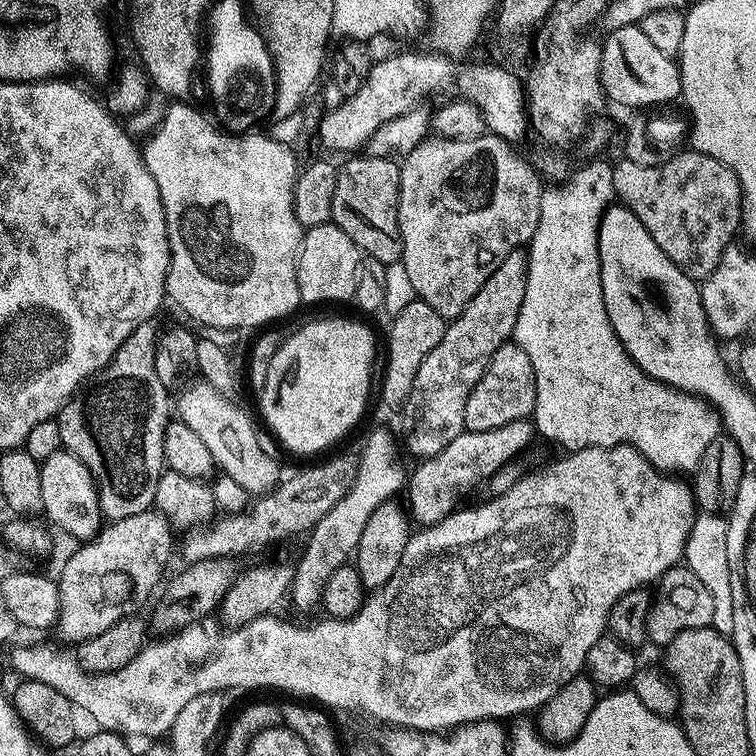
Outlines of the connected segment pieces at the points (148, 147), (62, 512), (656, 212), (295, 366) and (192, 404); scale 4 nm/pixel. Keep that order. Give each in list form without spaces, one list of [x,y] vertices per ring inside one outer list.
[[[172,102],[164,109],[164,117],[160,125],[143,141],[142,151],[144,165],[150,174],[154,174],[154,182],[158,182],[158,194],[162,198],[162,210],[166,214],[168,227],[168,245],[170,246],[170,266],[168,277],[164,283],[166,296],[173,300],[192,320],[197,320],[204,328],[240,328],[263,329],[275,325],[283,316],[288,316],[296,307],[301,307],[302,301],[298,290],[296,277],[296,255],[300,252],[300,237],[302,229],[294,214],[294,186],[298,175],[298,163],[293,149],[289,145],[278,142],[271,134],[252,136],[256,134],[233,134],[223,127],[211,115],[203,116],[192,102]]]
[[[61,450],[42,461],[40,477],[43,515],[48,516],[47,523],[57,524],[62,531],[77,536],[77,541],[87,542],[93,539],[102,527],[102,517],[100,503],[96,497],[96,483],[92,481],[92,475],[86,465],[74,453]]]
[[[695,150],[687,151],[677,151],[656,168],[638,166],[638,162],[630,162],[623,158],[617,159],[612,166],[615,199],[625,204],[634,214],[638,214],[638,222],[642,222],[642,226],[650,230],[650,238],[658,242],[662,254],[666,254],[670,262],[678,265],[691,280],[703,282],[714,270],[714,266],[718,266],[718,258],[722,258],[722,250],[726,250],[726,246],[733,243],[741,231],[742,198],[740,197],[740,183],[734,170],[730,170],[722,162],[706,154]]]
[[[328,316],[325,320],[312,320],[302,325],[293,336],[291,333],[278,354],[274,354],[274,362],[270,362],[270,370],[266,374],[266,386],[258,392],[260,412],[269,430],[280,439],[281,446],[300,456],[312,456],[338,443],[359,422],[368,404],[375,360],[376,336],[360,320]]]
[[[203,378],[197,381],[197,384],[186,385],[177,400],[175,397],[175,415],[202,438],[203,444],[213,455],[215,467],[223,475],[234,478],[242,490],[250,494],[272,491],[280,483],[282,471],[279,462],[260,445],[255,422],[235,404],[232,396],[223,396]]]

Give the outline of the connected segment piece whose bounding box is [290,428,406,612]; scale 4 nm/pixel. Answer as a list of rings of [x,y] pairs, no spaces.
[[[376,428],[370,431],[365,438],[360,450],[360,456],[357,455],[356,458],[355,478],[350,490],[339,500],[338,505],[334,506],[333,510],[324,514],[323,518],[309,531],[306,538],[308,542],[304,548],[304,552],[301,554],[299,560],[295,561],[294,578],[290,589],[290,601],[292,600],[296,609],[302,612],[308,612],[315,605],[317,607],[321,603],[326,582],[334,574],[335,570],[338,570],[342,564],[347,563],[353,557],[357,544],[361,541],[362,531],[366,528],[366,523],[369,522],[374,510],[384,504],[385,501],[393,499],[397,495],[396,492],[399,489],[401,491],[405,487],[406,470],[404,472],[400,464],[398,450],[400,451],[400,446],[397,437],[395,440],[393,434],[386,428]]]

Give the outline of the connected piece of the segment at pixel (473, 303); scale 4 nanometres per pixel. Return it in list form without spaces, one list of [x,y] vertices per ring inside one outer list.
[[[517,250],[506,254],[506,258],[502,258],[498,270],[494,270],[494,274],[490,274],[490,278],[486,278],[486,282],[482,282],[482,290],[478,290],[478,294],[474,294],[474,298],[470,298],[470,302],[464,307],[462,314],[445,327],[442,342],[438,342],[438,346],[434,346],[434,350],[430,350],[430,354],[426,354],[426,358],[422,358],[422,366],[418,366],[418,374],[414,374],[414,386],[410,386],[410,394],[404,399],[402,405],[402,411],[404,411],[404,440],[402,436],[402,444],[405,449],[408,447],[410,455],[416,456],[415,458],[427,458],[438,454],[438,450],[446,450],[446,446],[450,446],[450,442],[454,442],[454,438],[458,438],[458,434],[466,431],[464,426],[466,401],[470,399],[470,390],[474,390],[474,386],[478,386],[478,378],[482,378],[482,374],[486,370],[490,358],[498,350],[498,346],[509,343],[513,339],[518,322],[518,310],[522,310],[522,298],[526,298],[527,277],[527,251]]]

